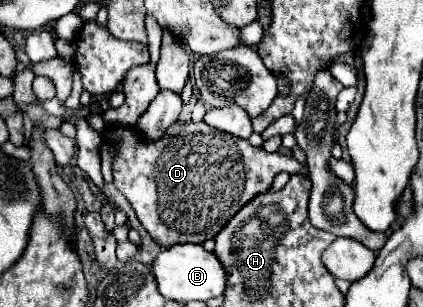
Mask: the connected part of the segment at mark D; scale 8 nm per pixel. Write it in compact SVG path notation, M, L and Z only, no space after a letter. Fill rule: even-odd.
M188 122L172 124L168 128L168 134L164 134L160 142L152 142L152 146L138 146L140 142L136 142L136 130L130 128L112 130L112 126L106 126L104 132L110 144L118 150L118 156L114 160L114 184L136 210L140 224L162 248L184 242L202 244L208 238L214 238L222 230L222 226L228 224L232 214L236 214L236 210L244 206L244 202L252 200L256 194L272 186L272 180L278 172L288 174L306 172L298 160L282 156L278 152L268 154L264 148L256 148L248 140L218 130L214 130L214 138L206 134L194 134L192 124Z

